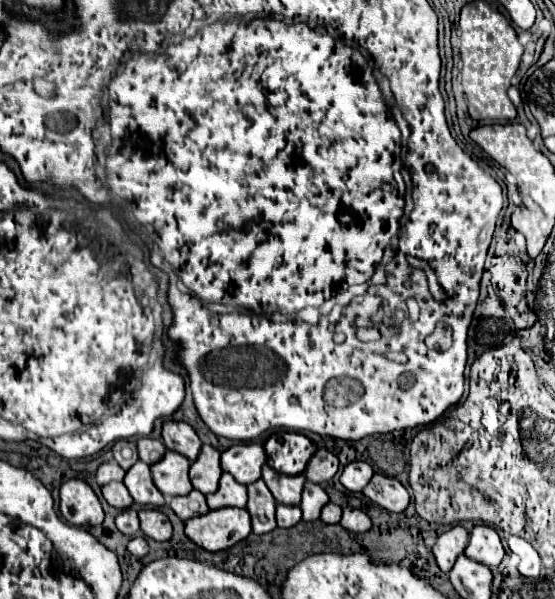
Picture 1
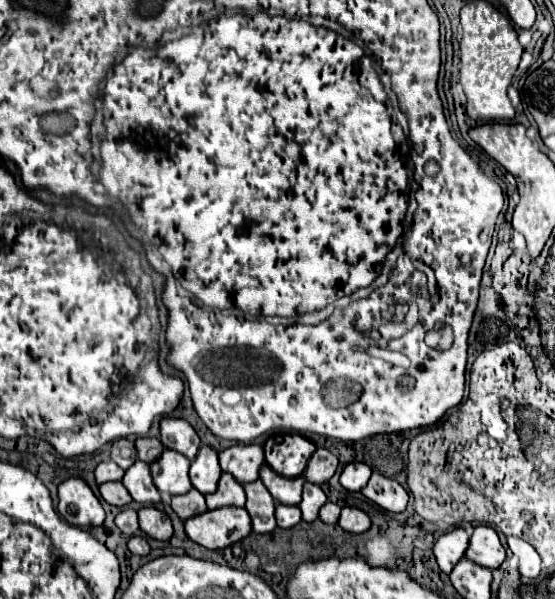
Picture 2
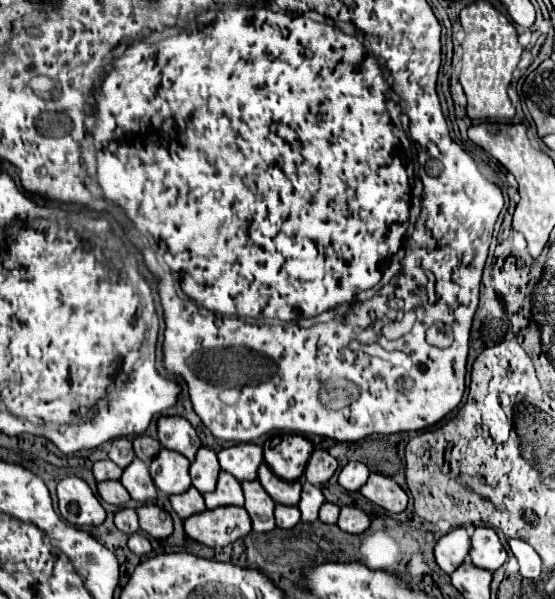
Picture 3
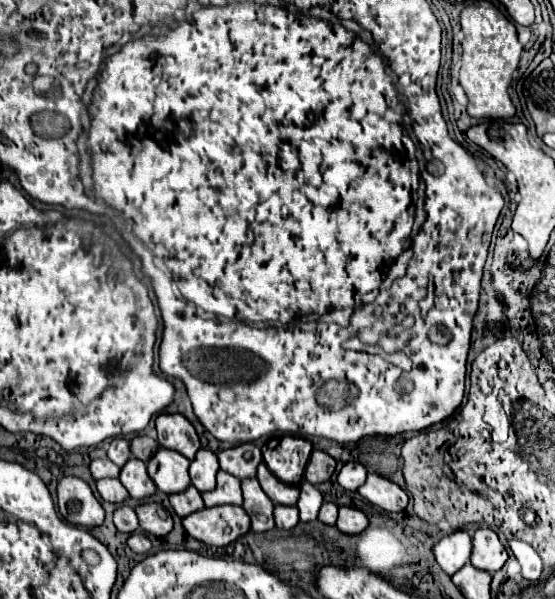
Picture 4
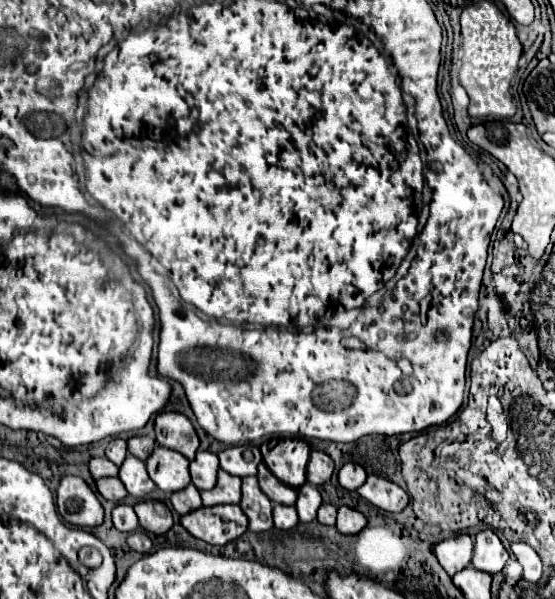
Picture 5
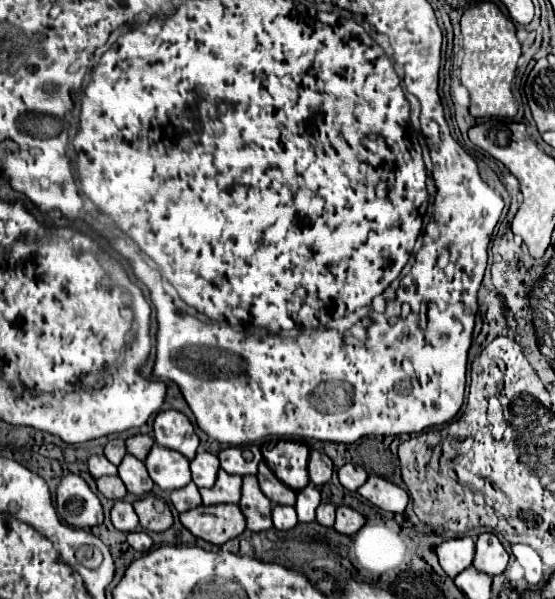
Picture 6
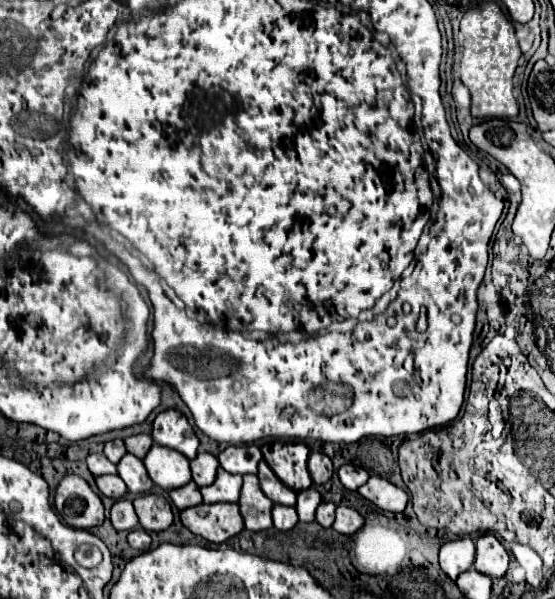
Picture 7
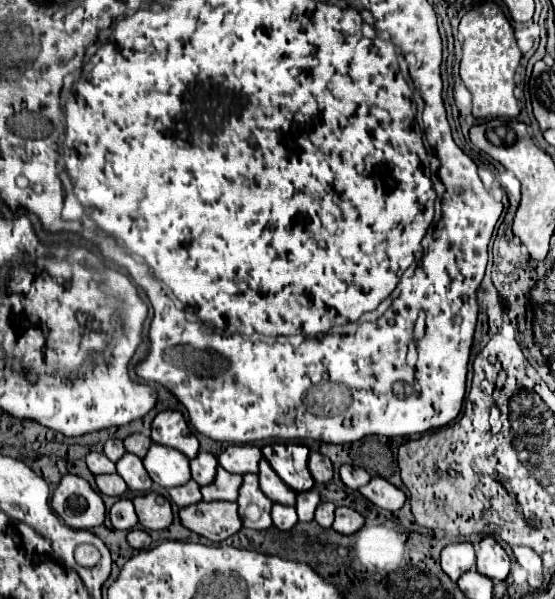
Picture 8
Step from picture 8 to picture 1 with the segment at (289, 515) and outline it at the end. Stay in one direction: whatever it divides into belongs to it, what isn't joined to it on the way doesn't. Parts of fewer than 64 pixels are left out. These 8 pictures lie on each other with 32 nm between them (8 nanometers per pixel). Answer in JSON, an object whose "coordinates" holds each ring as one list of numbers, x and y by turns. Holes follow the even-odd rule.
{"coordinates":[[278,504,276,506,276,520,280,528,292,528,294,524,300,522,300,506,286,506,286,504]]}

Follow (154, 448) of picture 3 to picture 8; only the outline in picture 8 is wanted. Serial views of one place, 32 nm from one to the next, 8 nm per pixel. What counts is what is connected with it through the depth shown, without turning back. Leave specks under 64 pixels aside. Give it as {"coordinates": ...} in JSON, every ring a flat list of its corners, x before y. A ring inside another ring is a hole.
{"coordinates":[[130,434,130,436,124,438,126,452,132,452,132,454,136,454,136,456,140,456,140,458,146,456,150,444,152,444,152,440,150,440,148,436,144,436,144,434]]}

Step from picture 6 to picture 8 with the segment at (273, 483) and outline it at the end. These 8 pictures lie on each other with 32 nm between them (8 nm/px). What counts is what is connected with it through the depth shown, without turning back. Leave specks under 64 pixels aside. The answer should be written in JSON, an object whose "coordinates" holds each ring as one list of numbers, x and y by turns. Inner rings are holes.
{"coordinates":[[264,458,260,462,260,488,262,492,272,500,272,502,278,502,278,504,284,504,284,506,294,506,294,496,296,492,290,490,282,480,280,476,274,472,274,468,268,464,268,460]]}

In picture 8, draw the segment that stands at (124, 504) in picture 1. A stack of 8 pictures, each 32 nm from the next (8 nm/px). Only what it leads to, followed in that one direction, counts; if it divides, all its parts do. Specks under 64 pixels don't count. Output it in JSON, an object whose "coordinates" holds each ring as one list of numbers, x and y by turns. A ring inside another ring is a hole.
{"coordinates":[[98,474,96,486,98,486,100,494,108,494,108,496,122,496,128,488,126,482,118,474]]}

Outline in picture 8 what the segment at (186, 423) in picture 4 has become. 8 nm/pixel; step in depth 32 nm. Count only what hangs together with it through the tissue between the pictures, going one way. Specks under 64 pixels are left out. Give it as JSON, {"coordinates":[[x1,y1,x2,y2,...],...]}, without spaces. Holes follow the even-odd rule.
{"coordinates":[[178,410,158,412,156,418,152,420,150,438,158,444,180,450,188,458,194,458,198,454,198,438,194,436,194,432,190,430,182,412,178,412]]}

